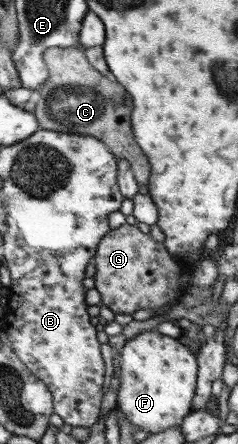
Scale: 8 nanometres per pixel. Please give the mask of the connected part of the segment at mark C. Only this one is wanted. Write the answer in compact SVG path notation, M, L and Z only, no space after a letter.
M52 47L44 51L47 81L39 87L41 99L34 114L39 122L39 130L58 131L69 135L87 135L99 139L117 159L129 162L134 178L139 186L148 187L151 169L149 160L141 151L131 129L131 97L117 83L97 72L89 63L83 47Z

